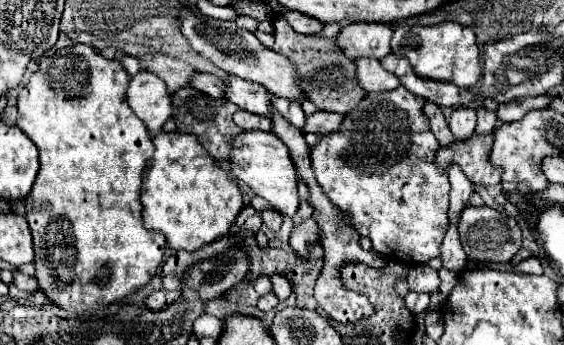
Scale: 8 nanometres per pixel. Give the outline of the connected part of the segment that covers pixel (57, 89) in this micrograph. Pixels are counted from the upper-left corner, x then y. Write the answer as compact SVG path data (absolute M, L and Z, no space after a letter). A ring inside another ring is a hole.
M74 44L62 50L56 50L54 54L42 58L38 62L38 70L28 78L28 82L18 90L18 128L36 144L38 152L40 152L40 170L38 176L34 180L32 192L26 198L26 220L30 224L32 230L32 238L34 238L34 266L36 266L36 280L42 286L42 290L48 294L48 298L66 308L66 310L74 310L74 312L88 312L88 310L100 310L106 308L108 304L122 300L128 292L144 286L154 274L158 274L158 266L164 260L164 250L166 250L166 236L162 236L162 232L154 232L148 230L142 224L142 206L140 206L140 184L142 184L142 170L148 162L148 158L154 154L154 144L152 138L148 134L148 128L144 126L144 122L130 110L128 102L126 102L126 90L130 84L130 76L126 72L126 68L118 62L118 60L108 60L102 54L98 54L92 46L88 44Z

